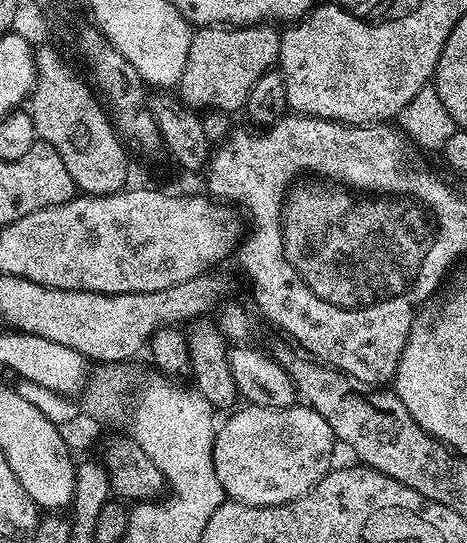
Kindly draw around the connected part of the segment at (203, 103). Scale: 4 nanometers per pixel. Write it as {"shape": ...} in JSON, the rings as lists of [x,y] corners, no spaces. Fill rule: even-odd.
{"shape":[[[269,22],[252,23],[245,27],[198,27],[190,36],[188,61],[178,82],[177,94],[191,109],[241,112],[248,101],[248,93],[252,93],[252,85],[256,85],[256,81],[260,81],[260,77],[277,64],[281,44],[279,28]]]}

